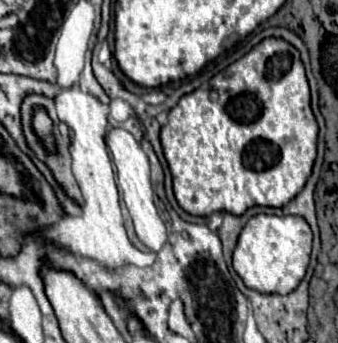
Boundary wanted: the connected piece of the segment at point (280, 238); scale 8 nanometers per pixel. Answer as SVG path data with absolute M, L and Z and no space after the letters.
M257 214L249 218L233 252L233 268L247 288L263 294L289 294L303 280L311 254L311 228L301 216Z

